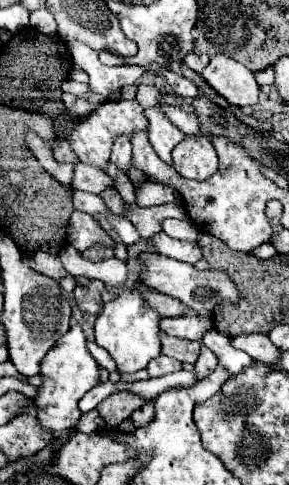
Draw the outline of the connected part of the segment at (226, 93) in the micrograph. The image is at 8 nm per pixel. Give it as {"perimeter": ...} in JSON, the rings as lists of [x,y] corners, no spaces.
{"perimeter":[[[217,54],[209,60],[209,64],[201,72],[201,76],[229,104],[235,104],[235,106],[257,104],[259,86],[255,82],[253,72],[247,66],[243,66],[241,62],[225,56],[225,54]]]}

